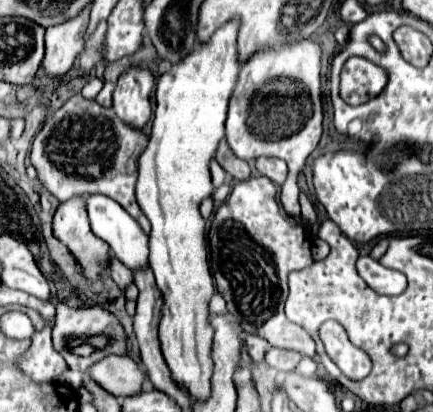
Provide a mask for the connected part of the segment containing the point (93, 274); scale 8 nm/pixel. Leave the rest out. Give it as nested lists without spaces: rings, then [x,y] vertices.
[[[75,196],[75,198],[65,200],[65,202],[59,204],[59,208],[53,216],[53,236],[69,248],[69,252],[73,254],[77,264],[83,268],[83,276],[87,276],[89,282],[99,280],[109,270],[109,260],[113,258],[113,252],[103,240],[99,240],[91,232],[89,220],[87,220],[87,210],[83,208],[83,198],[81,196]]]

